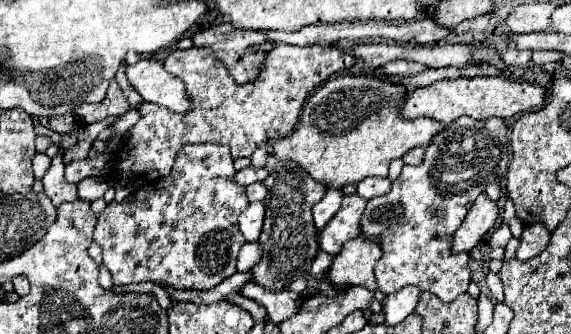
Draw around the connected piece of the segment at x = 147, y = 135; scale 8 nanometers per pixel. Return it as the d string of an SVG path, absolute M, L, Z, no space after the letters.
M276 44L266 54L258 78L248 84L236 84L222 62L214 60L208 50L174 50L164 60L164 68L184 82L184 88L192 100L192 108L178 114L142 102L136 108L140 112L140 120L130 128L130 136L116 146L114 158L110 162L110 170L118 170L120 178L116 172L110 176L114 182L128 182L134 176L156 170L160 178L164 178L170 174L170 166L182 144L228 144L234 160L252 156L252 152L264 144L264 140L268 142L288 136L298 120L306 96L332 74L352 66L354 62L356 60L350 54L332 46L314 44L300 48Z

